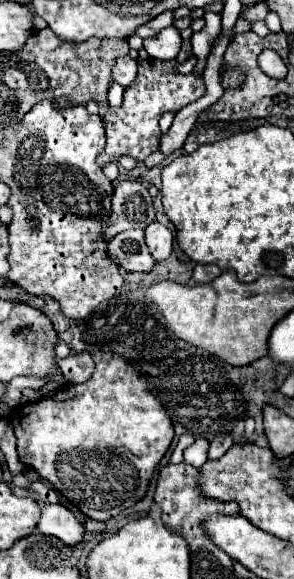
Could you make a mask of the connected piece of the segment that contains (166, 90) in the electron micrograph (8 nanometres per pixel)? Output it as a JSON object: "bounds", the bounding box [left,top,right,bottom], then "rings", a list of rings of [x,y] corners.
{"bounds":[99,40,205,168],"rings":[[[185,40],[181,46],[181,52],[177,54],[173,62],[155,60],[155,58],[147,58],[147,60],[137,58],[139,72],[137,72],[137,78],[125,88],[123,104],[115,110],[109,108],[103,112],[107,144],[105,144],[105,150],[99,154],[99,168],[105,168],[109,162],[119,160],[121,156],[135,156],[137,160],[143,160],[143,156],[149,156],[151,152],[155,152],[159,146],[159,138],[161,138],[161,130],[159,130],[161,114],[169,110],[185,108],[189,102],[195,102],[197,98],[205,94],[203,76],[179,74],[177,70],[173,70],[177,64],[183,64],[185,60],[193,56],[195,54],[191,50],[191,42]]]}

